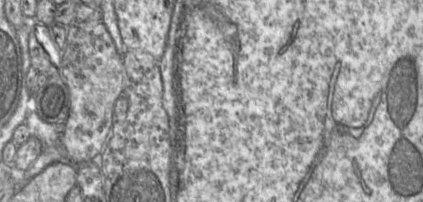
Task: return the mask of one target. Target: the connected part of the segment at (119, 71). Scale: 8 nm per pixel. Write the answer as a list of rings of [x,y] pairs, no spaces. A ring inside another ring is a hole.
[[[102,22],[71,23],[67,27],[66,46],[60,56],[59,72],[70,95],[66,128],[60,136],[58,147],[43,149],[33,164],[23,172],[24,181],[29,181],[47,166],[64,158],[69,158],[75,165],[98,160],[113,127],[115,103],[126,85],[122,54],[117,51]]]

